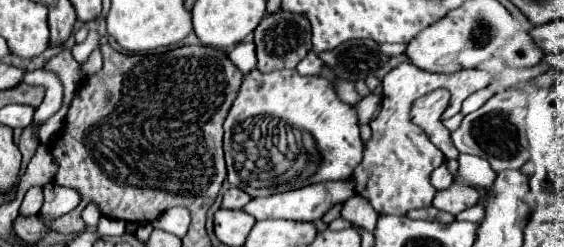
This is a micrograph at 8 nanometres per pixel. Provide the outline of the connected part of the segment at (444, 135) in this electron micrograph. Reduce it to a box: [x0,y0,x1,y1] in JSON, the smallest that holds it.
[412,88,458,158]

